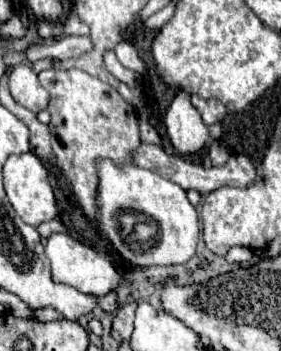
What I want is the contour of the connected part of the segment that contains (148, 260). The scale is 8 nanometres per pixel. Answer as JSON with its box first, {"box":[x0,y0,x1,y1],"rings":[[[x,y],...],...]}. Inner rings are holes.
{"box":[98,159,200,267],"rings":[[[104,159],[98,163],[98,177],[100,177],[100,187],[98,187],[98,203],[100,203],[100,227],[106,231],[110,237],[114,249],[132,265],[140,267],[154,267],[154,265],[178,265],[186,263],[194,253],[196,253],[196,243],[200,235],[200,223],[198,223],[198,213],[194,205],[188,201],[186,191],[156,175],[154,171],[136,167],[136,165],[120,165],[116,167],[112,161]],[[122,213],[142,213],[152,217],[158,223],[158,231],[154,241],[148,245],[148,251],[134,253],[122,239],[120,235],[120,215]]]}

